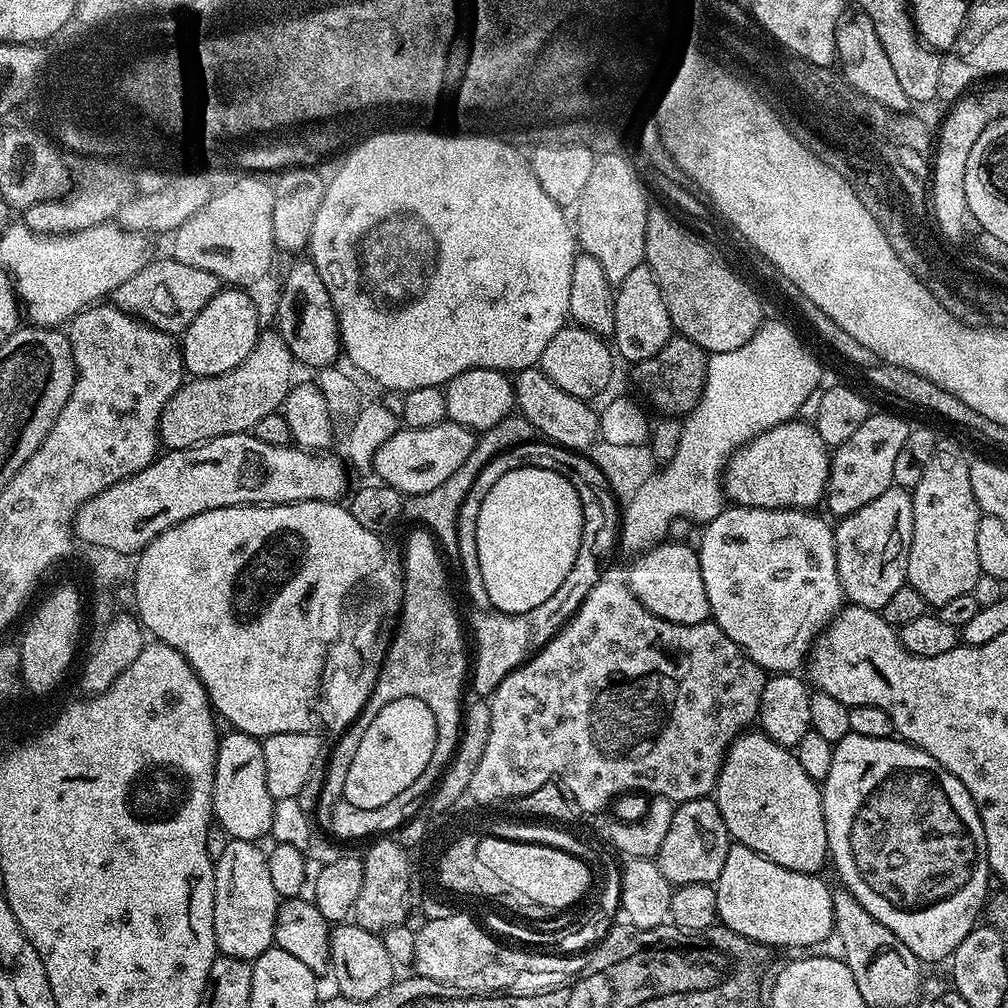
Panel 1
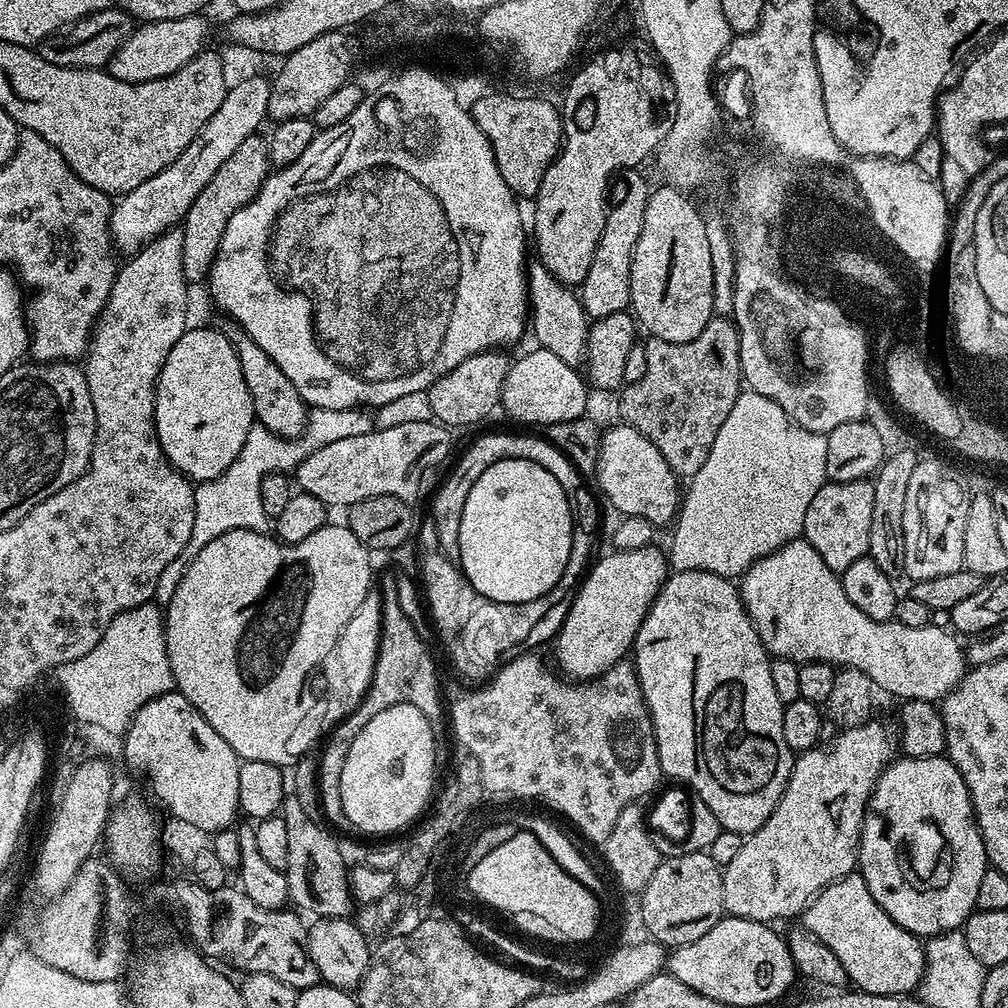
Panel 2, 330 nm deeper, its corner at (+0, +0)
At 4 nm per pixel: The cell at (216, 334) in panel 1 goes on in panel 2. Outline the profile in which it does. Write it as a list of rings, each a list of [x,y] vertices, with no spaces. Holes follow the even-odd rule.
[[[189,327],[174,342],[174,350],[166,358],[156,382],[156,437],[164,456],[172,467],[193,482],[213,480],[223,474],[238,458],[254,423],[252,395],[248,389],[249,377],[244,377],[236,348],[220,332],[212,328]]]

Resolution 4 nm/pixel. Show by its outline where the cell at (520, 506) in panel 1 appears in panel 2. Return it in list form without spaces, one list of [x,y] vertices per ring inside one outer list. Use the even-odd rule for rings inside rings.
[[[513,459],[496,461],[483,471],[482,476],[470,486],[469,498],[466,499],[465,509],[462,513],[458,564],[470,586],[487,599],[495,603],[530,602],[531,599],[538,598],[540,595],[546,595],[562,578],[563,571],[566,570],[567,559],[570,556],[572,528],[571,508],[568,505],[566,494],[563,493],[562,486],[558,484],[550,470],[543,469],[536,461]]]

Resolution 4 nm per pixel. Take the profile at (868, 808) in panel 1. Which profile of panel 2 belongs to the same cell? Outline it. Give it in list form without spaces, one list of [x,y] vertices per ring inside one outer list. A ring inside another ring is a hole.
[[[901,755],[877,778],[860,831],[858,871],[874,902],[878,902],[898,926],[921,938],[938,936],[959,929],[976,908],[978,884],[985,865],[952,856],[952,851],[965,852],[968,856],[978,852],[978,829],[972,819],[972,795],[968,793],[962,774],[944,756],[914,758]]]

